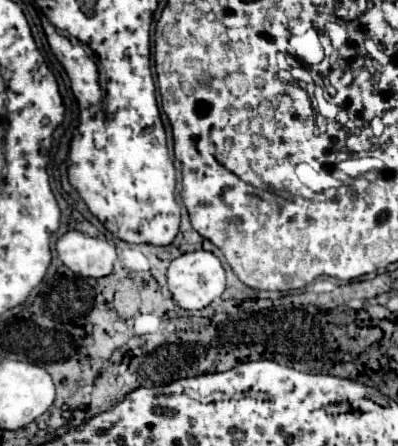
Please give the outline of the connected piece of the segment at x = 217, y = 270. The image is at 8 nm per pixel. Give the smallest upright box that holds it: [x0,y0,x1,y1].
[168,250,226,310]

